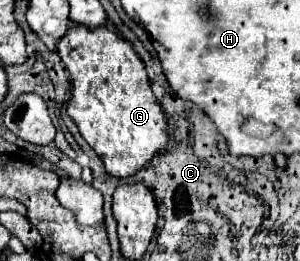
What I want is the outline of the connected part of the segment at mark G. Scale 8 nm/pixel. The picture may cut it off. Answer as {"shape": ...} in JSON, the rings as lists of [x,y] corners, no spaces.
{"shape":[[[73,22],[67,34],[57,44],[57,54],[65,62],[65,68],[71,76],[71,100],[67,106],[67,114],[77,124],[83,140],[97,152],[103,160],[105,170],[117,178],[127,178],[135,174],[141,166],[147,164],[159,150],[167,144],[167,118],[163,114],[161,104],[155,100],[145,64],[133,44],[119,36],[115,30],[101,26],[97,30],[89,30],[89,26],[81,26]]]}

